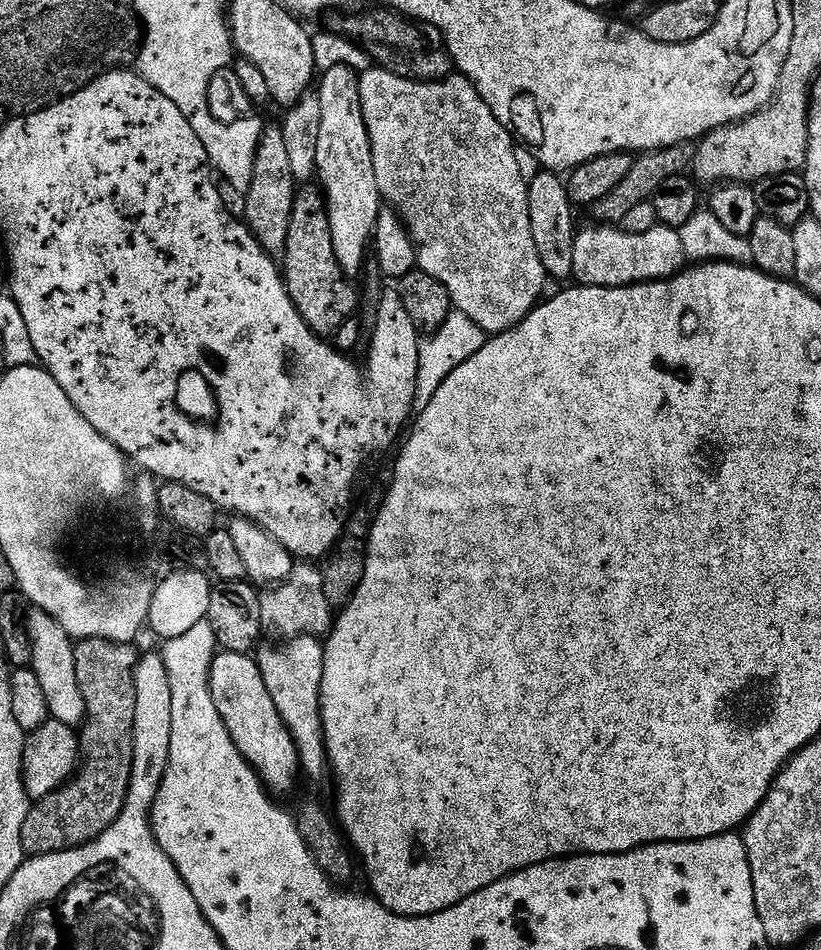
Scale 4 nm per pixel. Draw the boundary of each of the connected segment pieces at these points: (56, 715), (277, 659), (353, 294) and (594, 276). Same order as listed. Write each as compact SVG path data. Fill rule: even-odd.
M32 610L27 613L27 618L32 647L30 667L34 674L38 674L38 682L46 693L49 717L63 724L83 725L86 698L82 698L82 690L78 690L78 670L74 662L76 644L72 637L66 634L66 630L62 630L62 626L54 618L50 618L50 614Z
M293 636L287 643L285 648L261 647L254 659L260 668L262 682L266 682L266 690L270 690L270 698L274 698L274 706L278 706L278 714L290 730L292 741L296 743L303 775L308 775L312 780L320 780L330 772L320 717L324 644L314 636Z
M304 186L297 191L295 200L292 201L292 213L290 214L290 234L286 234L286 246L282 253L282 275L284 289L290 294L298 314L310 326L310 330L321 338L332 338L339 327L348 319L355 317L358 305L361 303L361 293L353 281L338 266L338 258L334 258L334 242L330 238L330 218L328 217L328 205L324 203L324 194L319 187Z
M619 226L581 227L574 242L575 283L589 288L622 288L626 284L644 284L648 280L667 280L685 267L686 261L682 250L682 238L675 228L658 226L642 234L630 234Z

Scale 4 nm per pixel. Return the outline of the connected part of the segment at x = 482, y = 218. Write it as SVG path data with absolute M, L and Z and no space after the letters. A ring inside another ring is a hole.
M372 66L368 71L361 71L359 77L362 112L366 118L374 158L374 178L378 182L381 197L400 217L417 247L416 262L419 271L430 274L430 278L438 278L438 282L442 282L442 286L446 286L450 294L453 309L466 314L466 318L470 318L470 322L474 322L485 334L499 334L515 328L531 314L537 304L541 303L545 295L543 292L546 273L542 266L542 258L538 258L538 249L534 247L534 234L530 231L528 182L523 180L521 171L518 170L513 133L504 128L502 122L498 122L498 118L494 118L490 106L486 106L476 87L465 76L453 74L444 80L411 80L398 74L390 74L379 66Z

